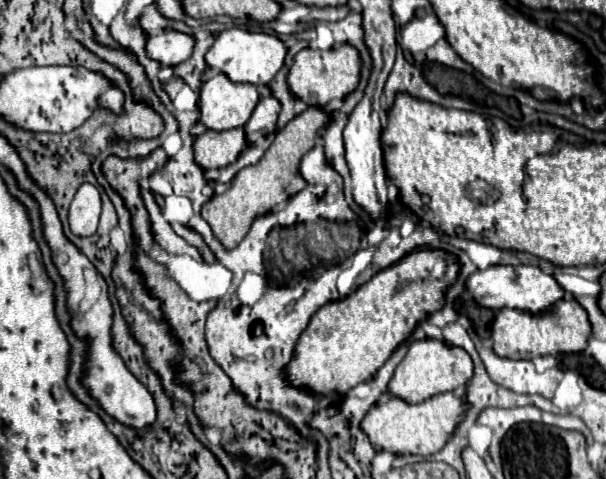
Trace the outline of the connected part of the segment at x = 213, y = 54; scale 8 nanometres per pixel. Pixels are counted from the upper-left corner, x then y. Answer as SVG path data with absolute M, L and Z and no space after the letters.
M230 28L216 36L214 46L206 54L208 68L222 70L234 82L250 82L250 84L270 84L270 80L278 74L286 60L286 46L278 36L264 32L250 32L242 28Z

